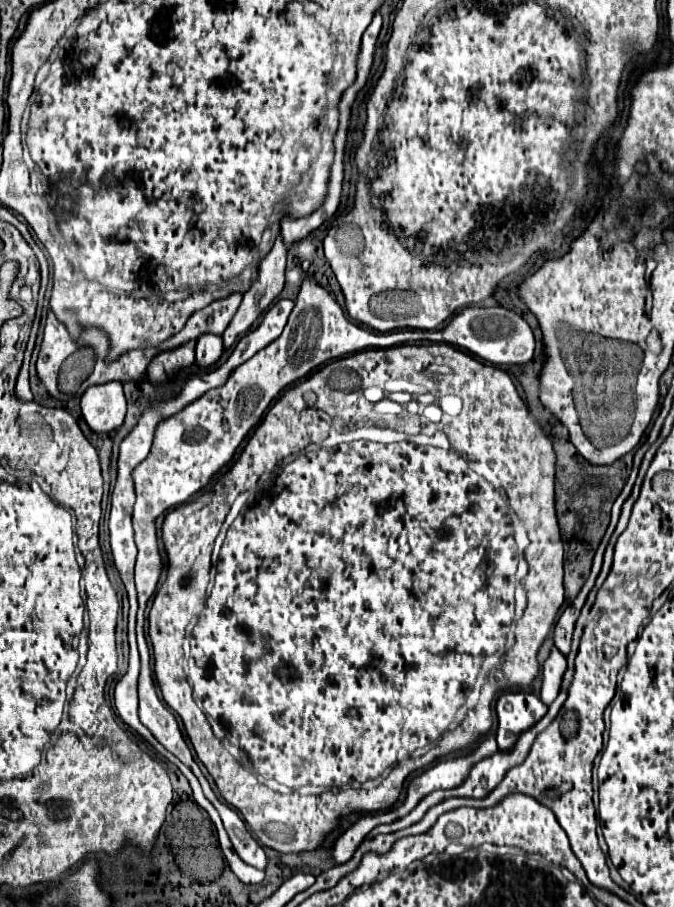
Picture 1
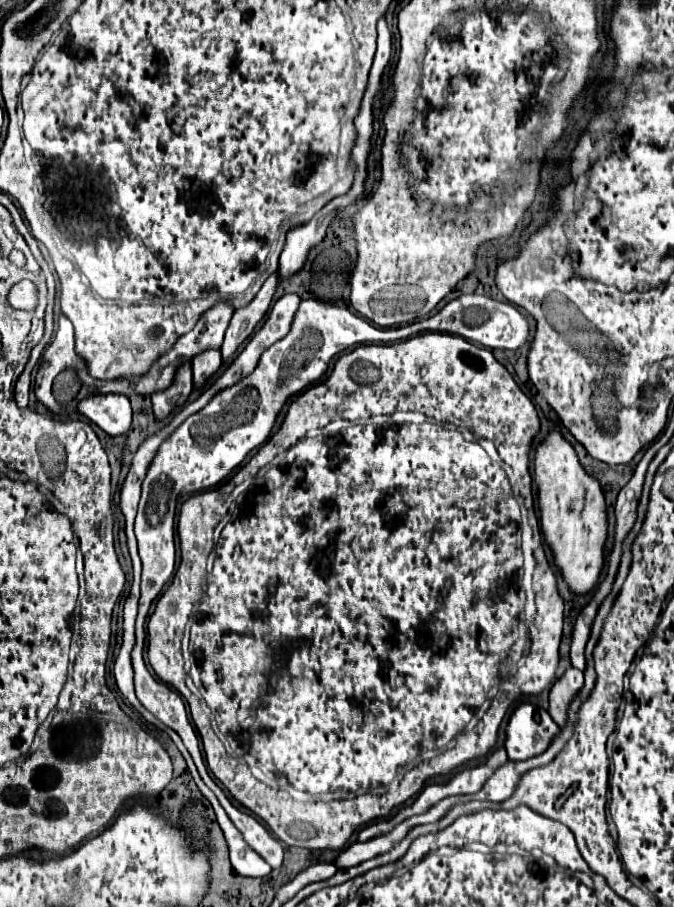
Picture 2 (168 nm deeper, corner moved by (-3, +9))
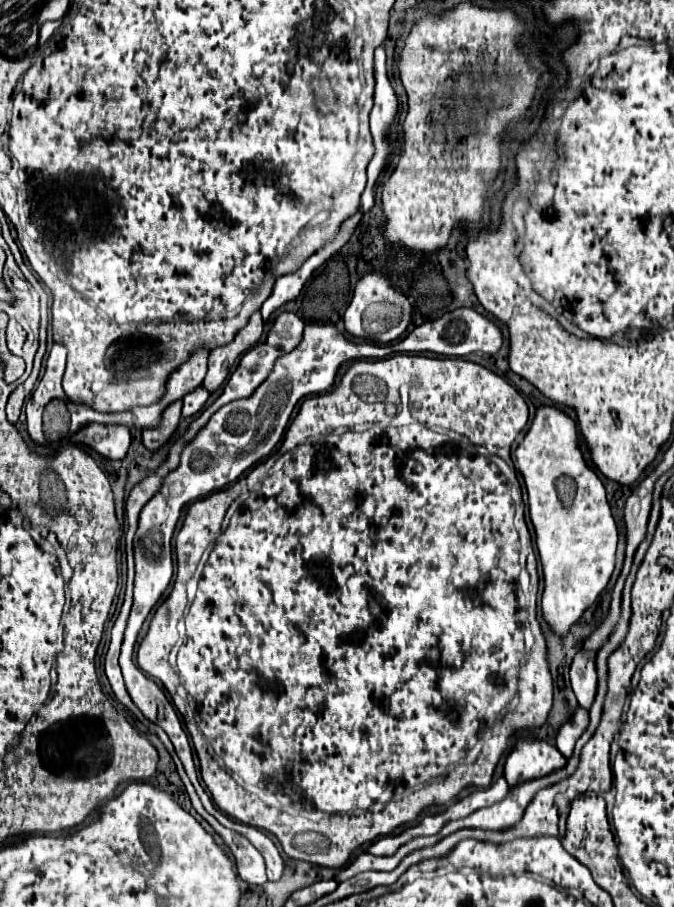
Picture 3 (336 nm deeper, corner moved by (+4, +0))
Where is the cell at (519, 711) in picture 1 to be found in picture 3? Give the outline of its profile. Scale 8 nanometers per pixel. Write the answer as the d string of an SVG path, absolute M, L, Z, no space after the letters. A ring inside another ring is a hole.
M519 740L515 750L507 756L505 762L505 780L509 788L515 782L523 782L523 778L541 778L543 774L551 774L551 770L559 770L567 764L567 758L559 754L559 750L543 740Z

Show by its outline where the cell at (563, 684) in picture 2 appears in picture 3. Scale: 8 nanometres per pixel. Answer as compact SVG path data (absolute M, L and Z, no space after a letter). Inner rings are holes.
M577 708L573 718L559 728L559 732L557 732L557 748L559 748L559 752L563 756L571 758L575 742L585 732L587 726L589 726L589 712L583 710L583 708Z

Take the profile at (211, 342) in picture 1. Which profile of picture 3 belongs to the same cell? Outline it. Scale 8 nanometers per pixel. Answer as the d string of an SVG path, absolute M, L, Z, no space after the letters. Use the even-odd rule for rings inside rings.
M199 386L199 388L193 390L193 392L189 392L189 394L183 398L183 418L197 414L197 412L203 408L203 404L207 402L207 398L209 398L209 392L207 392L203 386Z

